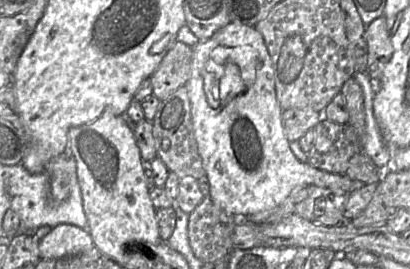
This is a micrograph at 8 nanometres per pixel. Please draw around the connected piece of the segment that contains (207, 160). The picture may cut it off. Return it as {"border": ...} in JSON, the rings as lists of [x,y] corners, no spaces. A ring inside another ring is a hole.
{"border":[[[229,22],[208,40],[199,41],[193,47],[190,78],[185,86],[210,197],[228,214],[242,220],[242,217],[272,209],[283,203],[294,189],[303,186],[314,185],[348,195],[352,191],[353,182],[346,175],[318,170],[294,156],[283,128],[283,110],[276,97],[272,60],[263,36],[254,26]]]}

